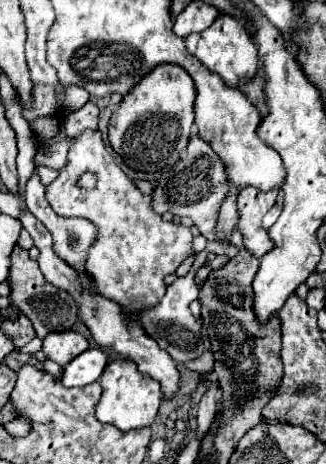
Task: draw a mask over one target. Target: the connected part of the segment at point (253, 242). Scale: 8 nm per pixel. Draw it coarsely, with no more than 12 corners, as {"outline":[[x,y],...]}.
{"outline":[[244,186],[238,230],[262,258],[274,246],[262,218],[276,204],[276,188]]}

